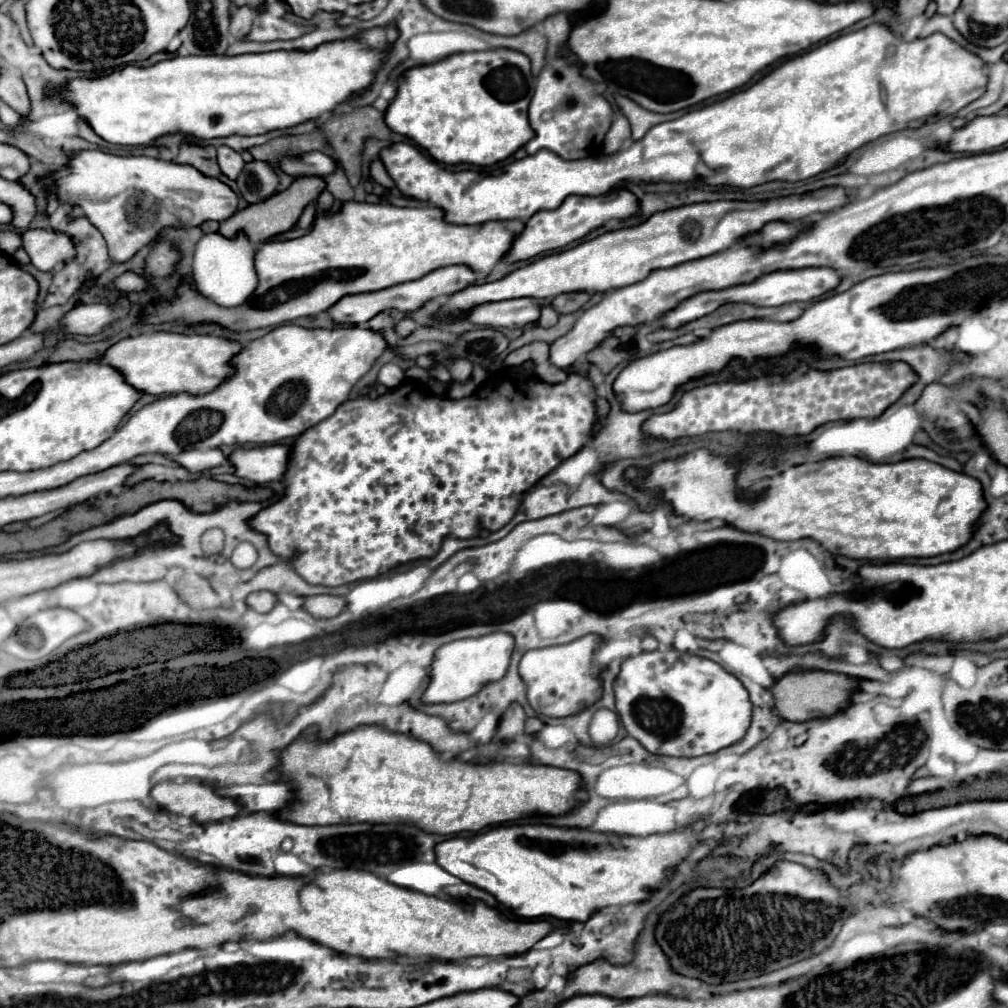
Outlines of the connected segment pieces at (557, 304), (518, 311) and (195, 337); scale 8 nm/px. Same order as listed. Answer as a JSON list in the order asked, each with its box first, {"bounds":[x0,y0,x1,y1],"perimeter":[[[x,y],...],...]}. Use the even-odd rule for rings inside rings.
[{"bounds":[553,294,591,314],"perimeter":[[[561,294],[559,298],[553,300],[553,308],[559,312],[559,314],[569,314],[569,312],[575,312],[579,310],[583,304],[587,304],[591,300],[589,294]]]},{"bounds":[467,298,551,328],"perimeter":[[[517,298],[507,302],[491,302],[487,306],[479,306],[479,310],[471,310],[467,320],[493,328],[527,328],[539,322],[543,306],[551,306],[551,300]]]},{"bounds":[101,332,243,394],"perimeter":[[[151,332],[125,338],[111,346],[101,362],[119,366],[127,382],[145,394],[209,394],[235,374],[231,358],[241,352],[243,344],[229,338],[211,334],[177,334],[177,332]]]}]

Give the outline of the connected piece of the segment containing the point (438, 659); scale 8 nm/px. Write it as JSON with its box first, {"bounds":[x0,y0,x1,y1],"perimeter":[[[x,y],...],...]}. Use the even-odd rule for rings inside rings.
{"bounds":[421,632,513,704],"perimeter":[[[493,632],[479,638],[461,638],[439,646],[429,666],[429,684],[421,696],[421,702],[423,704],[459,702],[477,694],[487,684],[501,680],[503,674],[507,672],[511,646],[513,646],[513,638],[505,632]]]}

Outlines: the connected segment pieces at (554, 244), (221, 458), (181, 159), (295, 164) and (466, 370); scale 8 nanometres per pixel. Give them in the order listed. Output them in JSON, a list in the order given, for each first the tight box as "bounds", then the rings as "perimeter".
[{"bounds":[507,190,641,260],"perimeter":[[[611,190],[599,198],[583,198],[583,196],[571,196],[559,210],[541,210],[533,218],[527,220],[527,230],[515,238],[515,246],[511,248],[511,254],[507,258],[511,260],[529,260],[541,252],[563,248],[569,242],[581,240],[591,230],[603,226],[607,220],[627,220],[631,216],[637,216],[641,212],[641,204],[637,196],[617,196],[617,190]]]},{"bounds":[173,448,229,474],"perimeter":[[[211,448],[211,450],[185,450],[177,456],[173,456],[173,462],[191,474],[205,472],[215,466],[223,466],[229,462],[229,456],[221,448]]]},{"bounds":[175,144,219,178],"perimeter":[[[181,144],[179,156],[175,160],[177,164],[189,164],[193,168],[197,168],[201,174],[211,176],[211,178],[219,178],[219,166],[215,162],[215,150],[213,146],[191,146],[191,144]]]},{"bounds":[279,152,337,178],"perimeter":[[[307,152],[299,158],[291,158],[291,156],[283,156],[279,160],[279,168],[297,178],[297,176],[305,176],[305,174],[311,174],[311,176],[329,176],[337,170],[337,162],[327,156],[325,152]]]},{"bounds":[449,360,473,382],"perimeter":[[[455,360],[453,364],[451,364],[451,368],[449,368],[449,372],[451,372],[451,378],[455,380],[455,382],[467,382],[469,378],[471,378],[471,372],[473,372],[473,366],[471,366],[471,362],[467,362],[467,360]]]}]

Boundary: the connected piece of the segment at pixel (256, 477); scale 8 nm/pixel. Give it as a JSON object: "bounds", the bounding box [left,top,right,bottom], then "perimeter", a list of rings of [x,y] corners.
{"bounds":[231,444,289,484],"perimeter":[[[273,444],[259,446],[247,450],[235,450],[231,454],[231,464],[237,468],[237,476],[253,480],[257,484],[267,484],[275,480],[283,480],[289,468],[289,444]]]}

